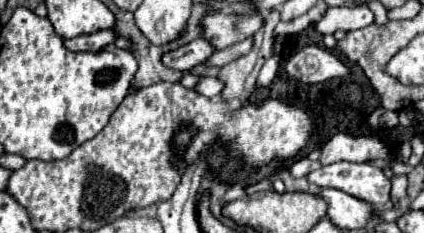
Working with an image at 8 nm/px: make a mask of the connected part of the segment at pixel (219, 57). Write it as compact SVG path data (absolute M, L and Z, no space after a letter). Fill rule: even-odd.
M247 37L245 41L235 43L235 45L227 47L227 49L217 51L215 55L211 55L211 57L209 57L209 61L207 61L207 65L223 67L223 65L227 65L227 63L231 63L231 61L235 61L235 59L239 59L239 57L247 55L251 49L253 49L253 37Z

